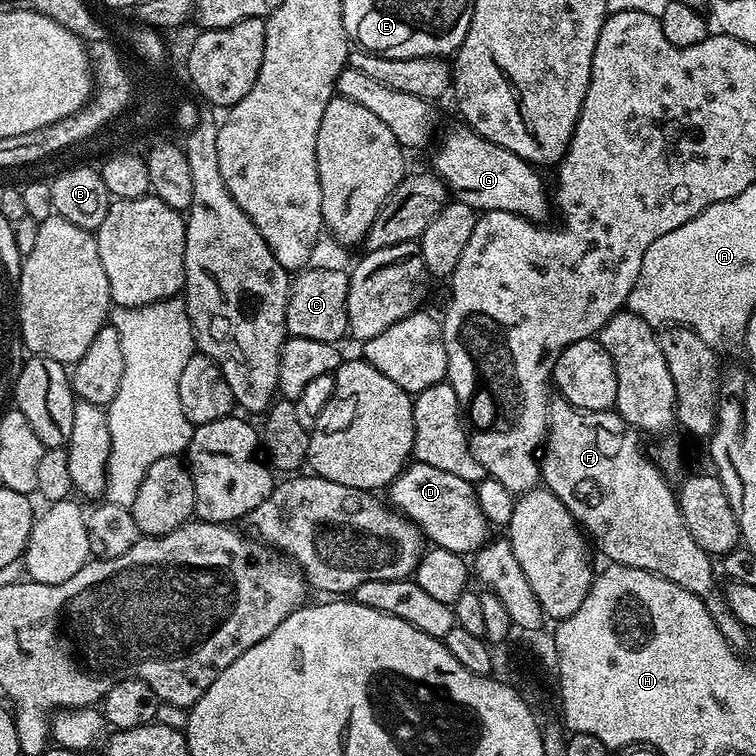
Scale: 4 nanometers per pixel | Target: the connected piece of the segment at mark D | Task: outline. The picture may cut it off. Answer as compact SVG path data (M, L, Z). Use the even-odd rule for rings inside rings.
M412 462L392 481L386 496L392 507L413 520L435 547L475 554L490 539L488 516L476 491L477 485L466 482L466 478L457 478L435 466Z

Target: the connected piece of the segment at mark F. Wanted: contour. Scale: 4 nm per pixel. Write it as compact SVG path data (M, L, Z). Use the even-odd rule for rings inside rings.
M556 398L548 405L548 438L539 457L543 487L553 492L573 515L580 527L590 537L591 543L600 547L600 552L614 564L657 572L662 578L690 590L704 602L706 610L714 618L722 638L738 653L747 653L749 629L728 609L721 589L716 589L716 572L712 569L713 557L694 542L694 534L686 526L680 513L677 493L668 485L663 471L655 459L640 449L641 433L620 417L615 410L599 412L575 408L570 402Z

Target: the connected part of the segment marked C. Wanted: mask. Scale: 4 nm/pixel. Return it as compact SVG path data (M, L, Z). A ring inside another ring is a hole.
M308 266L291 281L286 306L288 336L314 338L314 342L336 344L348 331L348 277L344 270Z

